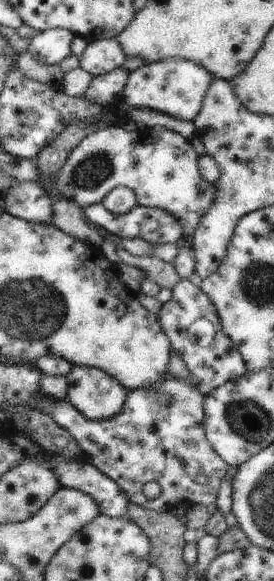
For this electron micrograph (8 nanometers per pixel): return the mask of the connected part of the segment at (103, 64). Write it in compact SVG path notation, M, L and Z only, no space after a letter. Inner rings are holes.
M117 38L88 42L79 56L79 65L94 76L111 73L125 63L126 55Z

